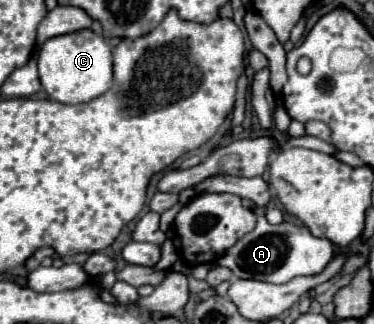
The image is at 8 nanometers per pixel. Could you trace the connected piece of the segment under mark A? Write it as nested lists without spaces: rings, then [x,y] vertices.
[[[258,209],[258,223],[256,227],[246,233],[232,249],[228,249],[220,259],[218,265],[228,267],[234,277],[238,279],[258,279],[268,283],[288,283],[292,277],[300,275],[316,275],[320,273],[334,257],[332,241],[324,237],[314,237],[308,227],[296,223],[280,223],[270,225],[262,209]]]

